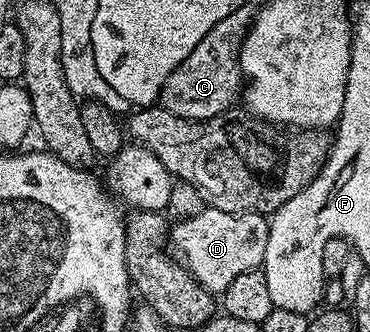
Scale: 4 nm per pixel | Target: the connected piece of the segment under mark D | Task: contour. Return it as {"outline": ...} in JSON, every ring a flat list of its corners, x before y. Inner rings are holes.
{"outline":[[204,206,197,217,189,217,176,222,169,231,169,247,176,256,181,257,187,271,212,293,222,293,241,273,249,273,262,268,265,257,265,245,269,241,268,220,257,213,225,213,221,209]]}

